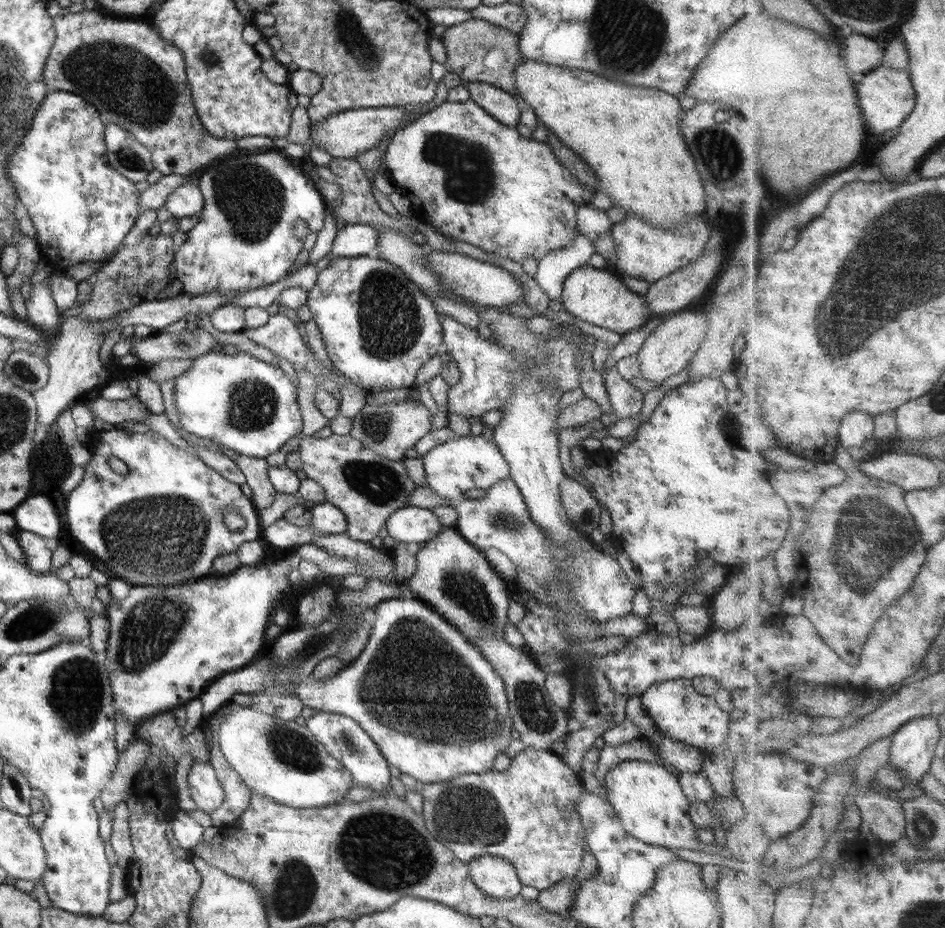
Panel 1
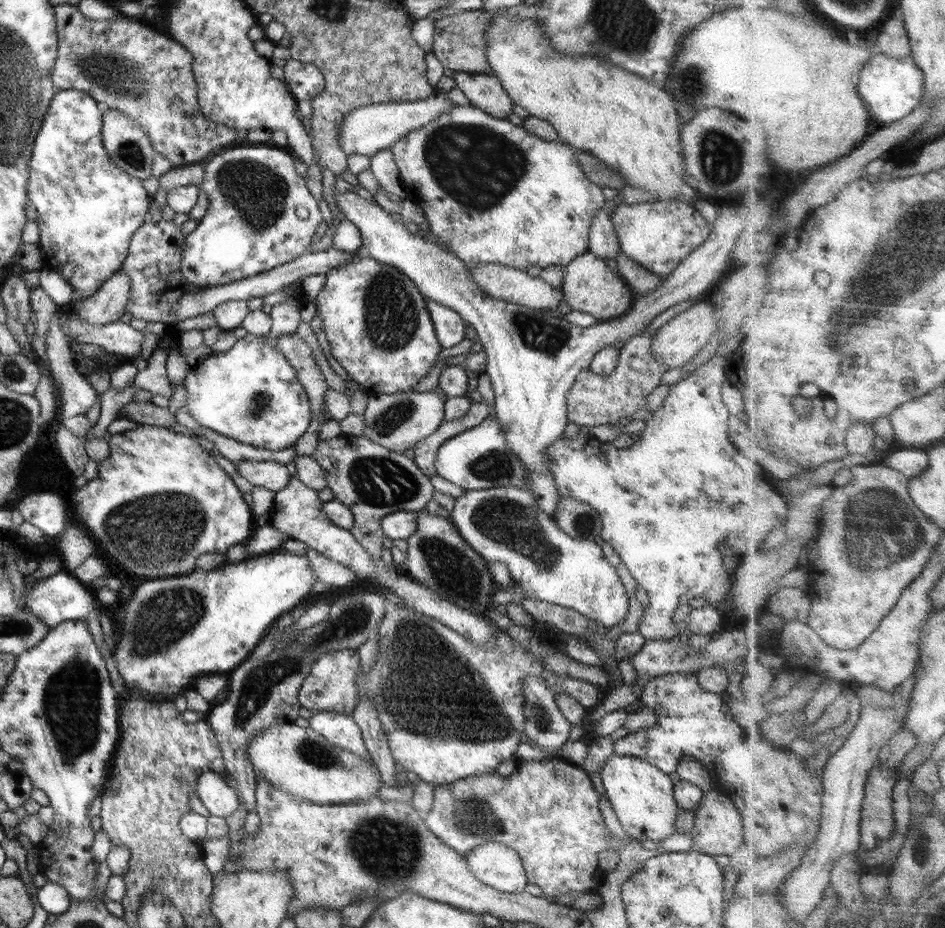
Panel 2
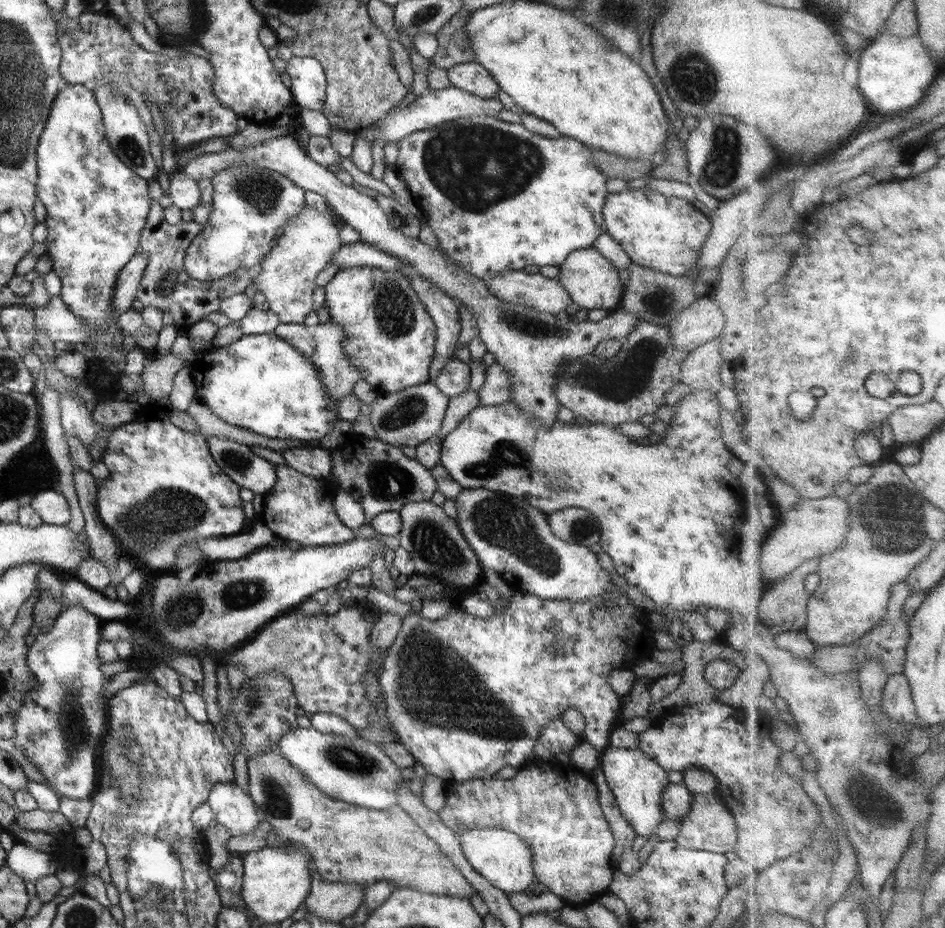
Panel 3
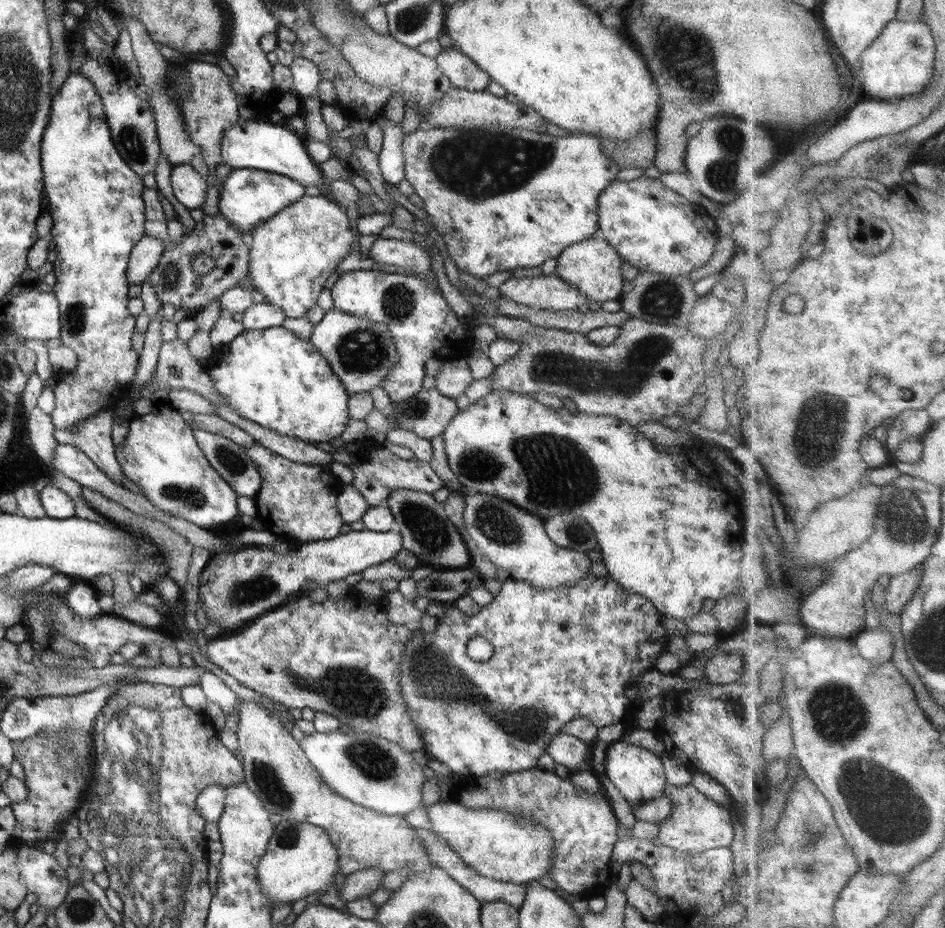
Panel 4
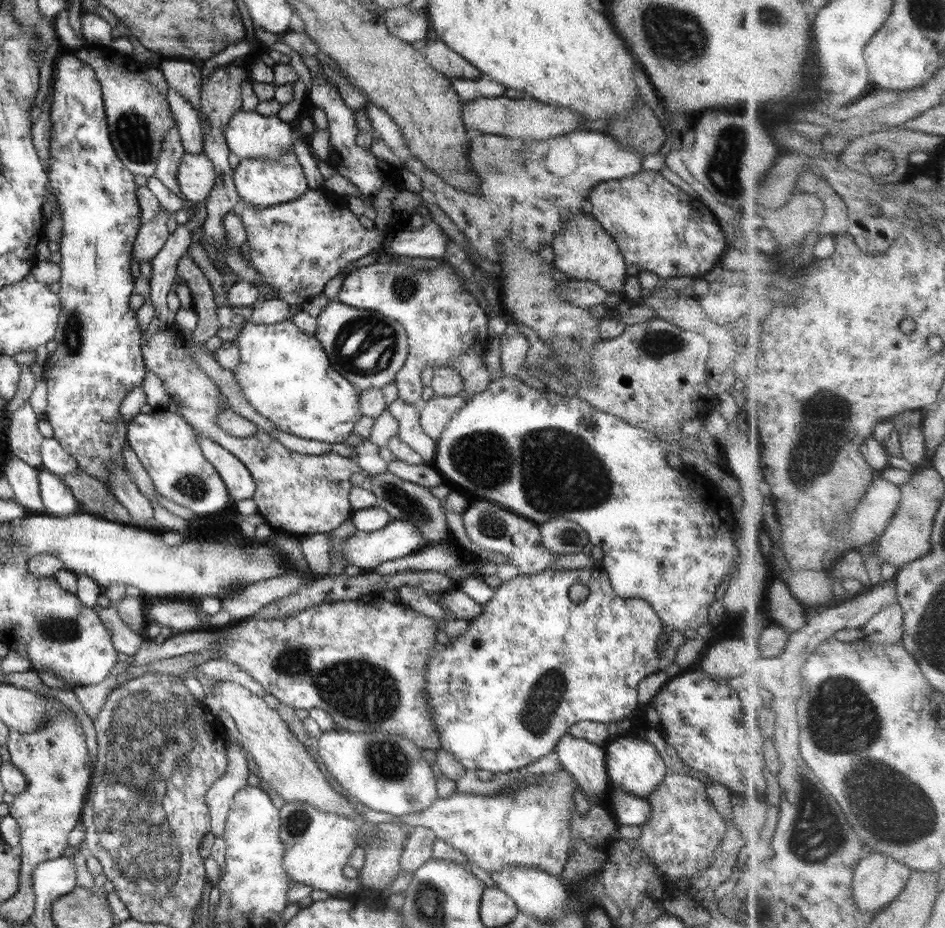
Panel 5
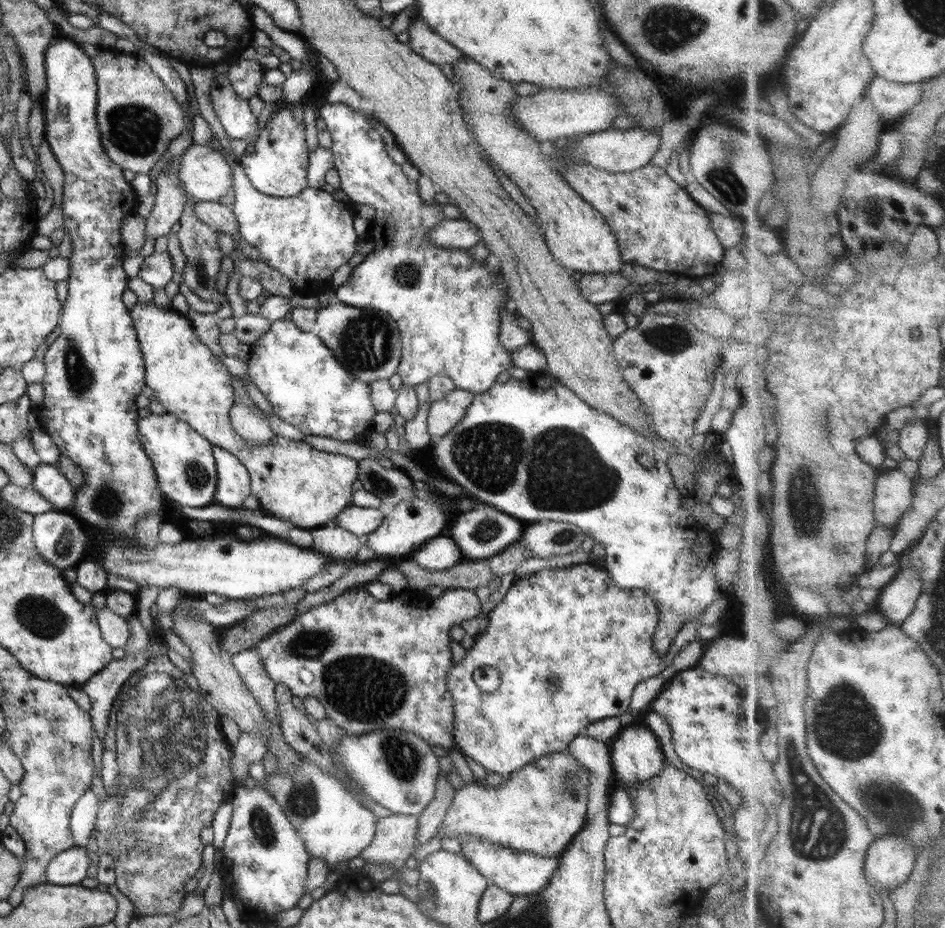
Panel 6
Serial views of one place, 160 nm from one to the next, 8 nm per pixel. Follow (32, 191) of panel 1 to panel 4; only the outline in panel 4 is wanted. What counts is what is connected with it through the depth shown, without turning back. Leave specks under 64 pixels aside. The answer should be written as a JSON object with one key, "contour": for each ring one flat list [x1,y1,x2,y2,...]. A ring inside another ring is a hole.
{"contour":[[80,70,71,72,51,98,49,119,40,146,40,166,44,192,49,200,47,212,54,220,50,237,57,255,51,271,57,279,53,288,59,300,59,337,62,344,78,356,76,368,58,374,53,389,55,405,50,416,54,428,64,430,104,411,108,398,117,396,122,388,129,389,136,376,139,353,132,346,136,317,128,310,126,272,134,245,145,235,146,220,146,205,141,195,145,188,143,180,118,153,97,88]]}

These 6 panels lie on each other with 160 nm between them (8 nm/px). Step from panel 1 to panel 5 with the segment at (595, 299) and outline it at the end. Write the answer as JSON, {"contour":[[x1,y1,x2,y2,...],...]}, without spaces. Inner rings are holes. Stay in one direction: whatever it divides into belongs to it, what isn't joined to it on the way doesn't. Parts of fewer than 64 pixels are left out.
{"contour":[[576,214,567,220,561,231,551,242,554,258,553,266,561,270,569,279,588,280,596,283,608,294,622,292,630,266,626,264,621,250,612,235,590,214]]}

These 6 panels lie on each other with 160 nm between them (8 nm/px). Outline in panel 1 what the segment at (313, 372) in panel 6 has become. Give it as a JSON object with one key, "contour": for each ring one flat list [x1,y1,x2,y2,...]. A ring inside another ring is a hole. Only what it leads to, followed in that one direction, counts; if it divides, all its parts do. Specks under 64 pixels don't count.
{"contour":[[208,351,203,355,194,358,190,368,175,378,174,392,179,422,184,430,187,430,187,432,190,432,191,434,195,434,197,437,210,439,212,442,216,442,216,444,223,444,240,454,265,459,269,454,278,452,290,438,302,432,303,422,301,418,301,410,299,409,297,401,297,389,295,384,289,379,289,376,280,367,276,368,276,366,271,363,266,363,254,357,254,355,250,355,244,351,240,351,234,355,228,355,221,353,220,351]]}

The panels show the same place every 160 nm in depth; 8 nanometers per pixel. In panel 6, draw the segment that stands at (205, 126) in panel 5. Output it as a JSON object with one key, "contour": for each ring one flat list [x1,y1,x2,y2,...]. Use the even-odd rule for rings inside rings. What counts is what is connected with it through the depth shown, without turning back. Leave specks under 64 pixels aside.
{"contour":[[215,135,210,144,230,164,234,191,234,204,230,208,236,215,241,237,258,248,262,261,290,280,298,296,322,291,329,285,333,273,354,256,358,242,368,241,367,236,359,237,354,229,356,215,350,204,334,200,322,189,309,187,298,196,266,196,250,184,242,166,228,156]]}

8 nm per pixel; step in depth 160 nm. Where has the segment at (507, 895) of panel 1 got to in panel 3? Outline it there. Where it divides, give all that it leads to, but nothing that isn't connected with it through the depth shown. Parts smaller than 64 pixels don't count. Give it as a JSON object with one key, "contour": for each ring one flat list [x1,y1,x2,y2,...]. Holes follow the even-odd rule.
{"contour":[[482,827,461,830,457,837,470,866,490,884,506,894,524,893,532,889,536,882,532,849,521,836,501,828]]}

